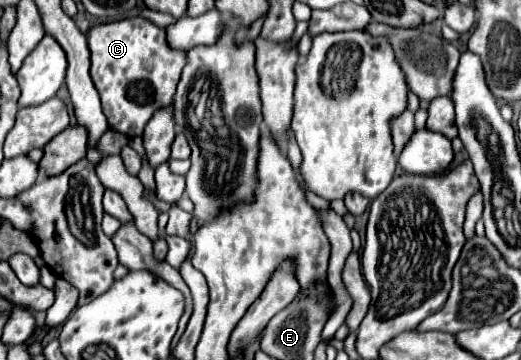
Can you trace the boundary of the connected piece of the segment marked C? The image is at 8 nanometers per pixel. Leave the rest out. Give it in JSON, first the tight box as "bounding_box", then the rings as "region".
{"bounding_box":[89,17,187,135],"region":[[[131,17],[123,21],[111,21],[111,23],[101,23],[95,25],[89,35],[89,49],[91,49],[91,79],[95,83],[95,89],[99,91],[103,113],[109,121],[109,127],[113,131],[119,131],[123,135],[143,135],[143,129],[151,115],[159,109],[165,107],[167,103],[173,101],[175,87],[179,83],[181,71],[187,63],[187,51],[173,49],[167,43],[167,33],[165,29],[157,27],[149,19],[143,17]]]}

